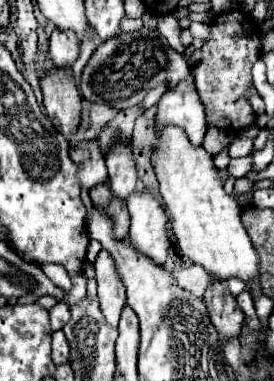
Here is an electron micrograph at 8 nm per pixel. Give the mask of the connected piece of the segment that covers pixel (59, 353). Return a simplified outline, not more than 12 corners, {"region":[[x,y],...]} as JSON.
{"region":[[63,331],[53,333],[53,361],[69,361],[69,345]]}

